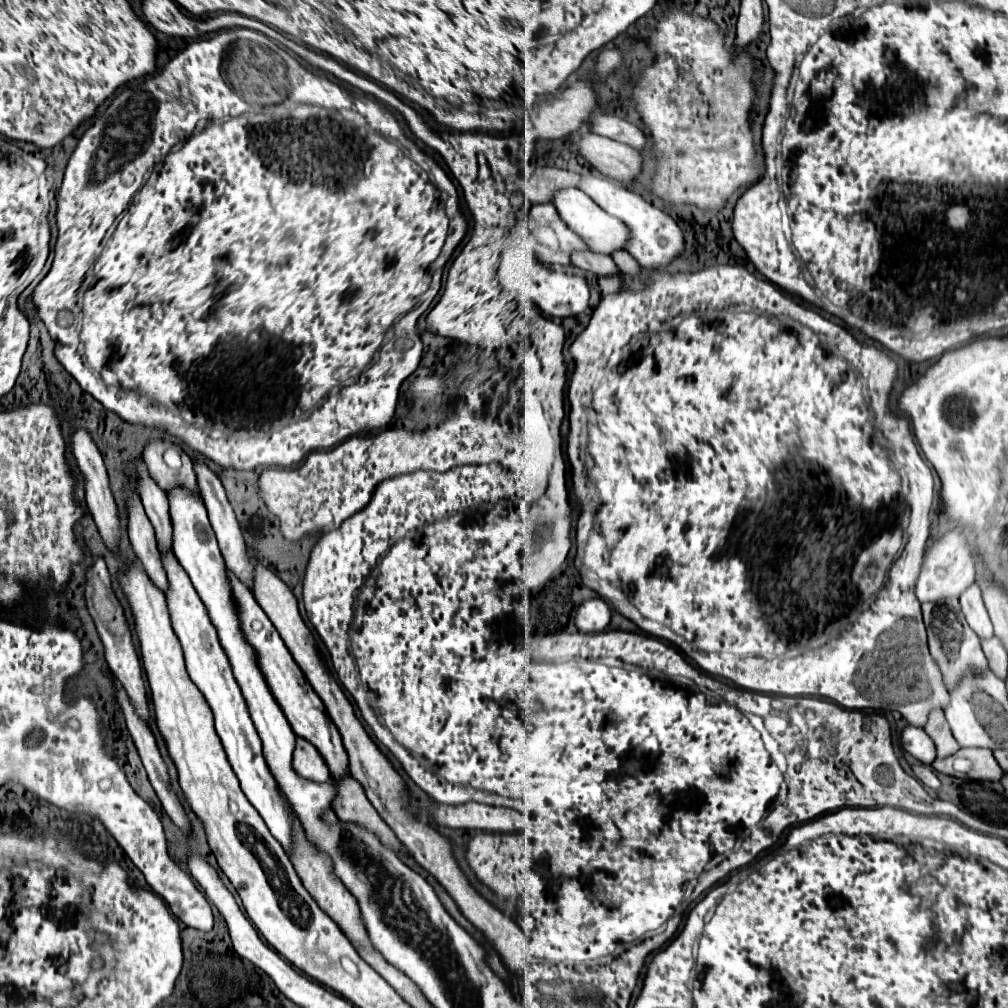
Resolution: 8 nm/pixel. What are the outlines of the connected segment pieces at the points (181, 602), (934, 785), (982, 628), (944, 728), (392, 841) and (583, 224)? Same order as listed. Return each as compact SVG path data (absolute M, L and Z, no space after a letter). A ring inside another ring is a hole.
M162 554L162 564L164 564L164 570L166 570L168 580L170 580L170 588L166 592L166 602L168 602L168 610L170 610L170 616L172 616L174 632L178 634L180 644L184 648L188 674L192 678L192 682L200 688L200 692L206 696L206 700L208 700L208 704L214 712L216 732L222 740L228 762L230 762L232 770L236 772L236 776L240 780L242 792L252 802L252 806L258 810L258 814L266 822L272 836L282 844L282 848L288 854L292 854L294 842L292 842L290 808L288 808L284 796L280 794L274 776L270 774L270 770L266 766L266 760L262 756L260 738L256 736L256 728L254 728L254 724L248 716L248 706L246 706L242 692L240 692L240 688L238 688L238 684L232 676L232 668L228 664L228 658L226 658L222 646L218 642L216 628L212 626L202 600L198 598L196 590L192 588L192 582L188 580L188 574L184 572L184 568L180 568L180 562L176 560L176 556L174 554Z
M914 764L914 766L912 766L912 772L914 772L914 776L916 776L920 782L924 782L928 788L932 788L932 790L938 790L938 788L940 788L940 780L936 778L936 772L934 772L930 766Z
M970 586L962 596L960 596L960 604L962 604L962 612L966 616L966 622L970 624L970 628L978 634L980 640L992 638L992 622L988 618L986 606L982 602L982 594L978 586Z
M942 710L932 712L932 716L928 718L924 730L926 730L926 734L934 740L936 748L938 748L938 758L948 758L948 756L952 756L954 752L958 752L960 746L958 746L958 742L954 740L954 736L952 736L952 732L950 732L950 726L948 726Z
M348 776L342 782L334 784L338 790L338 796L334 800L334 810L340 820L364 824L368 830L376 832L380 840L392 848L392 850L406 850L400 840L394 836L394 832L388 828L388 824L378 816L378 812L372 808L368 798L364 796L364 790L360 788L358 780Z
M576 188L560 190L560 192L556 192L552 204L558 208L558 212L560 212L560 216L564 218L564 222L590 246L592 252L612 256L612 254L618 252L618 250L626 250L626 244L628 244L628 238L630 238L628 226L626 226L626 224L620 224L620 220L618 220L616 216L610 216L606 210L602 210L602 208L600 208L588 194L584 194L582 190L576 190Z

